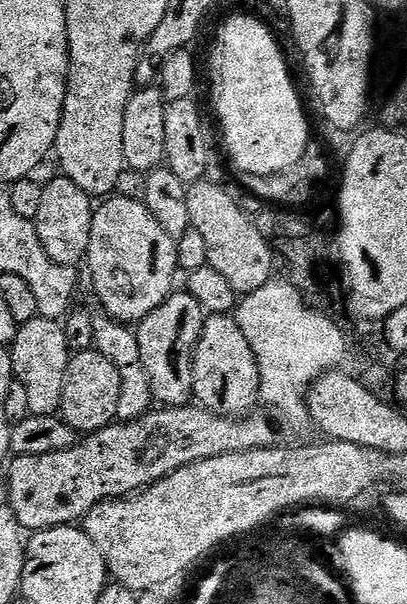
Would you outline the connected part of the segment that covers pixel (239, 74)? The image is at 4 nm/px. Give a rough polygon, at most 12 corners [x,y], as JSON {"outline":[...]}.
{"outline":[[231,17],[213,100],[238,173],[311,147],[268,26]]}

